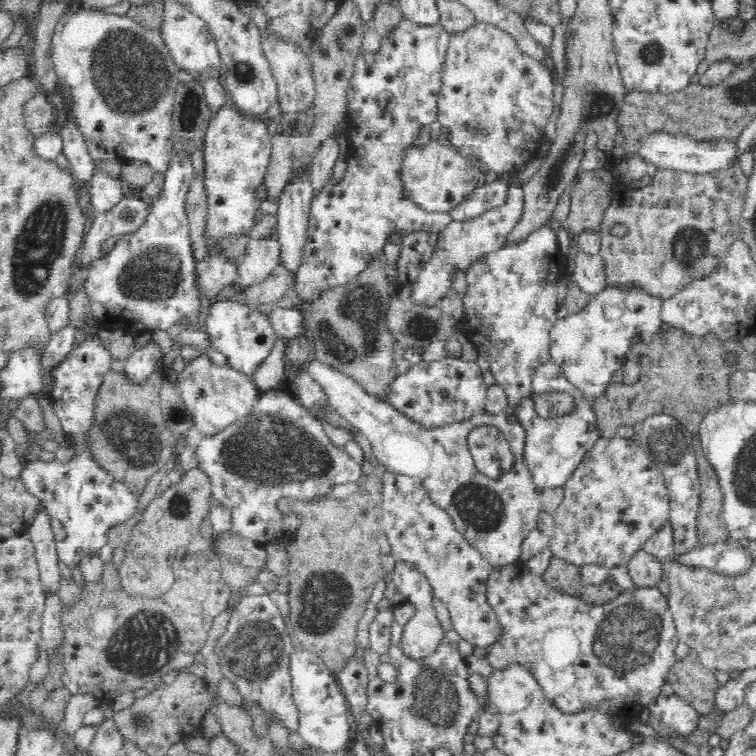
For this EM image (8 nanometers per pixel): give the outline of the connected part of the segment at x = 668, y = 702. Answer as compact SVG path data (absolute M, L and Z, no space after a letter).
M658 694L646 707L652 717L677 732L683 740L697 729L700 714L681 696L672 694L666 697Z

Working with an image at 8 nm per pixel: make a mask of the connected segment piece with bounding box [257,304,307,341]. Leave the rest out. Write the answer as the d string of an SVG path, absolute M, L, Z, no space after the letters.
M260 305L257 307L269 316L275 332L284 337L287 341L304 337L307 327L304 322L304 309L291 308L285 309L273 305Z

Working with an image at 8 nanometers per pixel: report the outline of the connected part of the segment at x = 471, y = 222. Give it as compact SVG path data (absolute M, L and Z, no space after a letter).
M509 186L508 200L504 204L491 208L480 216L464 221L452 221L441 231L437 249L433 251L431 259L424 265L424 270L420 272L418 279L409 289L409 298L416 306L438 306L442 298L452 286L452 274L455 269L464 272L469 267L470 262L478 260L480 256L494 252L502 248L507 242L508 235L512 229L520 222L523 213L523 188Z

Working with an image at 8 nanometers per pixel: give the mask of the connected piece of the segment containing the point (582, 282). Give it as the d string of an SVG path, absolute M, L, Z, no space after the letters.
M580 250L574 262L574 280L584 292L596 295L606 289L605 265L600 255Z

